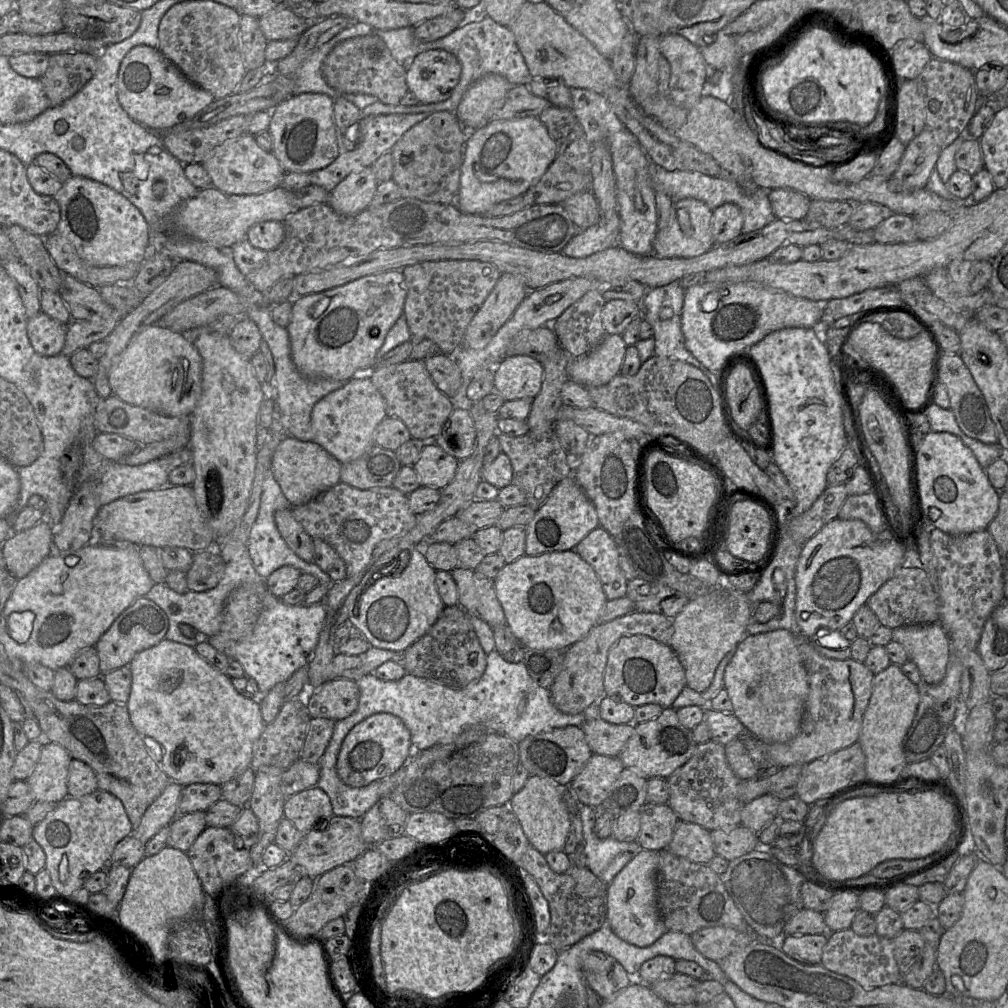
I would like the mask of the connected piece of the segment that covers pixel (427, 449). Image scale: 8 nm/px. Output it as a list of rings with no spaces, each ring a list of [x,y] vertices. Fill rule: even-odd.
[[[425,442],[419,460],[412,466],[421,486],[443,489],[455,477],[459,461],[436,443]]]

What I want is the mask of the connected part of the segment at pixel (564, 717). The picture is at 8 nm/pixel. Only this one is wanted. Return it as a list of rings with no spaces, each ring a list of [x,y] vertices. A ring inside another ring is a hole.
[[[495,649],[487,654],[483,675],[465,687],[450,687],[407,673],[396,681],[380,680],[370,673],[356,683],[360,690],[358,708],[347,718],[335,722],[332,737],[319,762],[317,786],[328,795],[334,816],[361,819],[382,798],[380,780],[364,787],[350,787],[339,778],[336,770],[343,740],[355,725],[373,714],[388,713],[399,717],[411,734],[413,751],[452,743],[470,726],[484,726],[488,731],[505,735],[519,743],[530,735],[566,726],[581,727],[585,722],[584,713],[570,715],[558,710],[552,702],[550,690],[534,682],[522,661],[507,662]]]

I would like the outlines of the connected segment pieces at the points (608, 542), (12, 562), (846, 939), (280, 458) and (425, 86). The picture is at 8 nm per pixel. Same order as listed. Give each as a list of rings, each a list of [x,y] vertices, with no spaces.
[[[598,526],[574,550],[593,567],[608,600],[626,596],[629,581],[619,565],[620,549],[607,530]]]
[[[43,519],[31,528],[12,533],[2,543],[6,569],[18,580],[36,568],[53,552],[51,524]]]
[[[851,928],[829,932],[827,935],[828,940],[823,948],[821,964],[828,970],[848,976],[866,989],[902,980],[902,973],[893,954],[892,939],[879,936],[876,933],[870,936],[860,936]]]
[[[290,435],[281,438],[271,458],[271,471],[291,507],[300,506],[340,482],[341,463],[313,441],[301,441]]]
[[[442,49],[417,55],[406,70],[406,83],[420,104],[448,99],[457,86],[462,67],[458,59]]]

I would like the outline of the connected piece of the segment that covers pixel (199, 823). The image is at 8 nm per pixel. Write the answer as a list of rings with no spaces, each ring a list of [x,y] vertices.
[[[197,811],[178,816],[169,824],[170,834],[167,841],[169,847],[187,852],[198,836],[207,827],[206,811]]]

